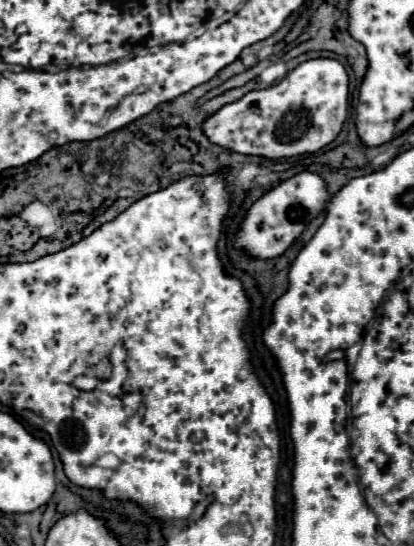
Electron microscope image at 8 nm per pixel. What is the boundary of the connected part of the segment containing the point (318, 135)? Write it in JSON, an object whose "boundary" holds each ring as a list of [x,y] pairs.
{"boundary":[[[310,59],[300,63],[272,87],[250,91],[240,101],[224,105],[210,115],[202,131],[214,145],[244,155],[268,159],[314,153],[332,143],[348,113],[348,73],[336,59]]]}

